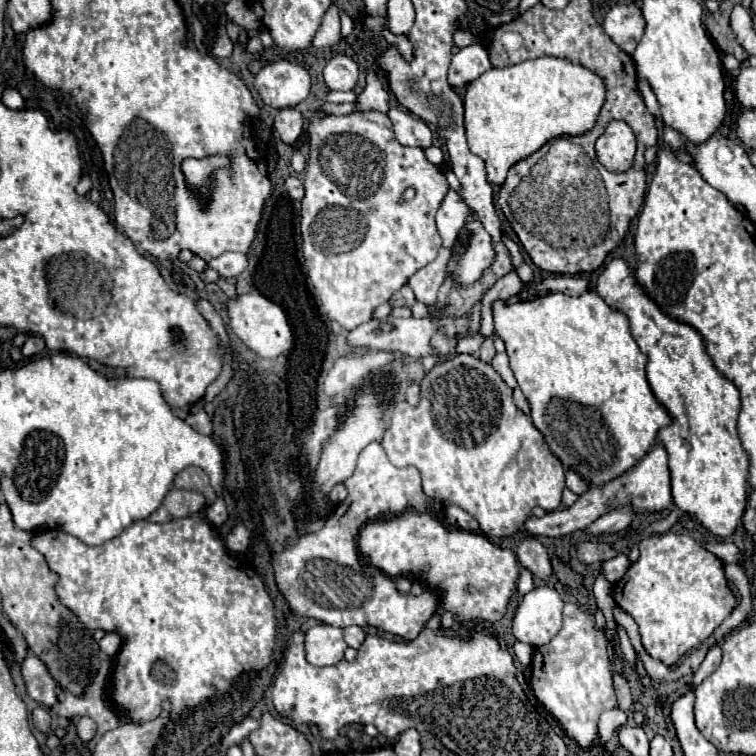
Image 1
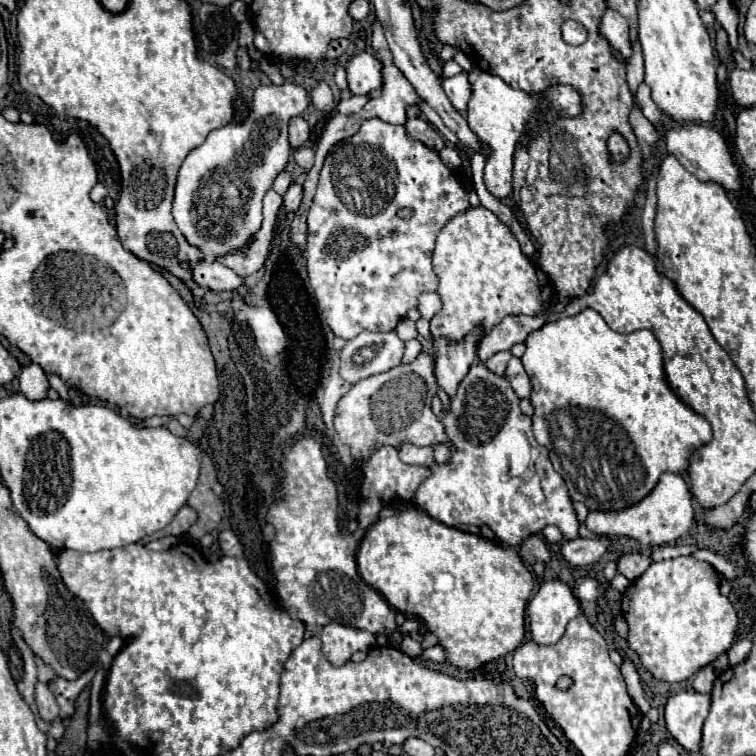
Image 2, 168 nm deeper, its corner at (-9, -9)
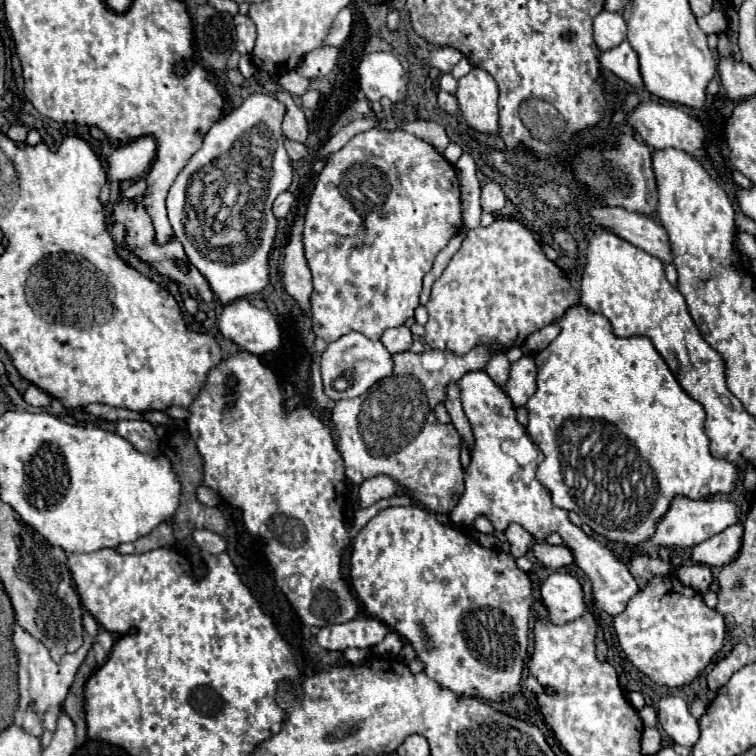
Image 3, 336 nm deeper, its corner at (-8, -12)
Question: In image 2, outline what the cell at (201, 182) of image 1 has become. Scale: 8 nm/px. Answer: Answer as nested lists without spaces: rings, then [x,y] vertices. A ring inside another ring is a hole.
[[[285,81],[283,85],[261,85],[253,95],[253,111],[245,119],[245,123],[225,125],[223,129],[211,131],[203,145],[193,149],[183,161],[175,185],[175,201],[173,201],[173,217],[179,225],[181,233],[187,237],[191,245],[197,245],[205,253],[205,261],[215,261],[219,255],[239,249],[247,245],[253,233],[259,229],[261,201],[265,191],[271,187],[275,175],[285,169],[289,159],[289,141],[287,141],[287,123],[291,117],[303,115],[303,111],[311,105],[309,93],[299,83]]]

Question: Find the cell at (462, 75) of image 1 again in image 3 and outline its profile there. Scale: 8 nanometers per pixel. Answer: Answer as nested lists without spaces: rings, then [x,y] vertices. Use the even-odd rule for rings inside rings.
[[[438,92],[438,108],[442,112],[448,112],[448,114],[456,114],[458,112],[458,100],[454,96],[450,96],[448,92]]]

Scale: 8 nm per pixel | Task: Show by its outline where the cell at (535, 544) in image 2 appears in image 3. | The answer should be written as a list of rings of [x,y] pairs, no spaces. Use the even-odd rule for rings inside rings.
[[[510,524],[510,528],[506,528],[504,536],[512,546],[512,550],[510,550],[512,556],[524,556],[530,550],[532,542],[534,542],[534,538],[518,524]]]

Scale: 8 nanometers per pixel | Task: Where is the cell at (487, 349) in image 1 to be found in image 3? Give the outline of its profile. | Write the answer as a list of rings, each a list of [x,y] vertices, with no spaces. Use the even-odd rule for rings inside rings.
[[[496,354],[488,360],[486,364],[486,370],[484,370],[498,386],[504,386],[510,378],[510,362],[504,354]]]

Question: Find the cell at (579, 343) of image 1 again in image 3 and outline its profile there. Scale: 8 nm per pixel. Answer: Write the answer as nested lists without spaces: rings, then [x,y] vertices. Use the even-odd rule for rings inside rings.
[[[582,304],[572,306],[560,320],[562,332],[560,336],[542,352],[536,354],[536,364],[538,364],[538,388],[534,392],[534,396],[526,402],[526,410],[528,410],[528,426],[526,432],[532,438],[532,442],[542,450],[544,460],[538,466],[538,480],[540,484],[550,490],[552,494],[552,502],[558,508],[564,510],[574,510],[578,512],[578,516],[582,518],[582,522],[586,526],[592,528],[594,534],[600,534],[612,542],[618,544],[626,544],[626,546],[640,546],[648,540],[652,540],[654,536],[654,528],[658,526],[658,520],[662,520],[662,516],[668,512],[674,496],[686,496],[692,500],[704,500],[708,496],[716,496],[716,494],[732,494],[738,480],[740,480],[740,468],[730,464],[726,458],[716,458],[710,452],[710,440],[704,432],[704,418],[706,412],[704,408],[692,400],[682,386],[678,384],[678,380],[674,378],[674,374],[670,372],[670,368],[666,366],[666,362],[662,360],[662,356],[656,352],[656,348],[652,346],[652,342],[648,338],[642,336],[634,336],[634,338],[616,338],[612,334],[610,322],[602,316],[602,314],[594,314],[590,310],[586,310]]]

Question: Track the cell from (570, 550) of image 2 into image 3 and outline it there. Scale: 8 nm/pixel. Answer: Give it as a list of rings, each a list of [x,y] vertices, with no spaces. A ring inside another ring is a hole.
[[[534,542],[532,554],[536,556],[538,562],[542,562],[548,568],[562,568],[572,564],[572,552],[562,544],[562,546],[550,546],[546,542]]]

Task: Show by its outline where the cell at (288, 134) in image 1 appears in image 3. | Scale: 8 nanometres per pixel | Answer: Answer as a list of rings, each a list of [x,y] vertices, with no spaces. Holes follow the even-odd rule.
[[[280,90],[276,96],[286,106],[286,114],[284,114],[284,122],[282,122],[284,136],[290,138],[290,140],[296,140],[296,142],[304,142],[306,136],[308,136],[308,126],[306,126],[304,112],[294,104],[294,100],[288,92]]]

